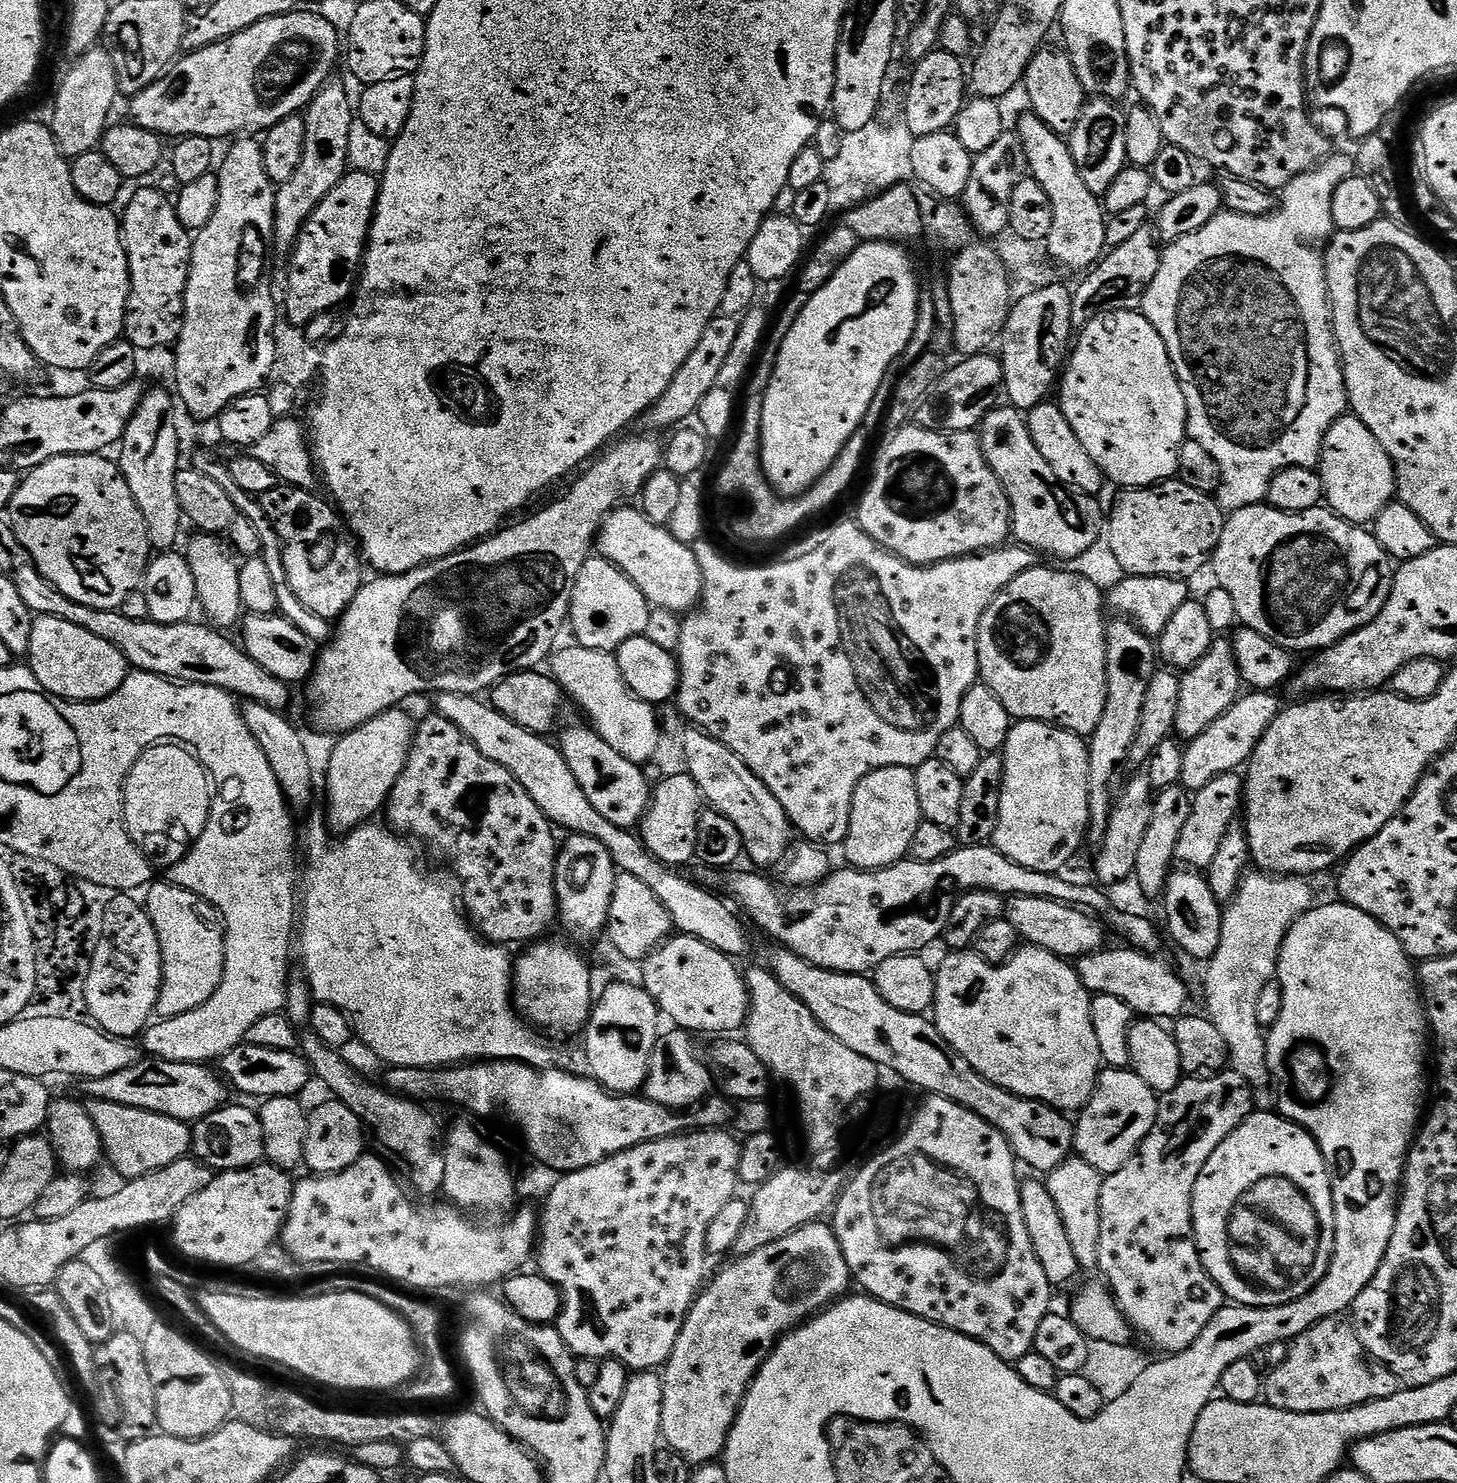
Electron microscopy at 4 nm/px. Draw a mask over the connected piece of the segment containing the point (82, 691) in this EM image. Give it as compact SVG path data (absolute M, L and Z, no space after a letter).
M36 616L33 619L26 664L49 694L73 702L105 700L117 692L130 671L122 650L90 634L90 630L74 626L74 622L53 616Z

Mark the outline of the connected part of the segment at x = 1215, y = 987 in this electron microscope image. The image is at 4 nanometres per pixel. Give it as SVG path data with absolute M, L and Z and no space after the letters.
M1260 870L1245 875L1239 892L1223 909L1220 945L1206 964L1206 1015L1214 1026L1218 1026L1218 1034L1222 1034L1226 1041L1231 1071L1246 1078L1252 1087L1253 1105L1262 1112L1276 1108L1276 1094L1268 1069L1266 1032L1261 1028L1254 1009L1258 1006L1258 994L1262 994L1262 989L1277 975L1285 934L1299 916L1313 907L1312 888L1308 884L1311 883L1304 878L1265 874Z

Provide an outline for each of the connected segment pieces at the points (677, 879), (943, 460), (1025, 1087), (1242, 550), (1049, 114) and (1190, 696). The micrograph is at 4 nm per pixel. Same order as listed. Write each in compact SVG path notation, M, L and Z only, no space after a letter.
M442 692L435 700L435 715L454 722L466 734L466 738L470 738L470 742L474 742L474 746L478 746L478 750L482 750L486 758L490 758L490 762L498 762L498 766L510 770L510 774L514 774L514 778L518 778L518 782L526 786L526 794L530 794L530 798L538 802L538 810L542 810L542 814L546 814L546 818L557 829L565 828L565 833L586 835L602 842L620 872L634 874L634 878L646 882L658 902L666 906L666 914L670 914L672 927L677 933L697 936L702 942L733 958L747 954L748 932L744 929L745 921L731 907L728 909L716 897L719 895L715 891L697 884L687 875L679 876L675 867L663 864L650 855L647 846L635 831L614 826L614 822L606 822L606 818L602 818L602 814L598 814L594 806L590 806L590 798L582 794L578 778L574 778L566 758L553 741L551 744L551 739L518 726L518 722L503 716L487 699L479 695Z
M905 426L895 429L891 435L892 437L881 446L880 453L876 456L876 465L872 468L872 481L869 482L868 489L865 490L864 497L860 500L858 523L862 531L870 534L870 538L874 538L874 542L878 542L886 551L902 558L907 564L931 566L941 564L943 560L958 560L962 556L975 556L1001 547L1007 541L1004 539L1012 536L1012 507L1008 501L1008 495L1004 493L1004 487L998 482L994 470L990 470L984 457L984 450L980 445L979 435L975 431L935 432L919 426Z
M1031 946L1017 948L1014 955L1005 964L986 962L975 950L949 951L947 955L948 957L941 962L940 969L937 967L934 972L936 978L934 1023L942 1034L942 1038L946 1038L949 1046L958 1054L962 1054L962 1058L966 1058L966 1062L970 1062L970 1066L974 1066L974 1070L978 1070L978 1074L982 1074L982 1078L986 1078L986 1082L994 1082L994 1086L1015 1096L1037 1100L1043 1104L1049 1104L1051 1108L1059 1108L1065 1114L1079 1113L1094 1094L1096 1081L1099 1080L1102 1071L1102 1061L1098 1050L1098 1034L1094 1034L1094 1022L1090 1018L1093 995L1086 990L1086 986L1082 986L1082 978L1078 978L1075 967L1065 957L1055 956L1050 954L1050 950Z
M1262 503L1251 504L1242 510L1231 513L1225 519L1220 541L1216 551L1212 554L1210 568L1216 571L1215 583L1219 587L1225 588L1230 593L1230 598L1234 598L1234 610L1236 611L1237 621L1243 627L1258 630L1258 634L1270 638L1270 642L1278 642L1278 646L1287 648L1293 654L1299 654L1299 652L1312 654L1317 650L1331 648L1332 645L1338 643L1342 638L1346 638L1352 632L1356 632L1358 629L1366 627L1370 622L1374 622L1374 618L1378 618L1382 606L1386 606L1388 595L1392 593L1392 582L1394 579L1393 561L1390 559L1387 550L1376 541L1375 535L1367 527L1352 524L1349 520L1343 520L1327 506L1311 508L1305 512L1283 512L1269 506L1267 503Z
M1045 46L1037 50L1027 70L1024 71L1022 92L1028 95L1034 115L1059 136L1068 138L1078 125L1078 120L1082 118L1086 93L1082 82L1078 82L1072 57L1063 47Z
M1226 638L1213 639L1206 655L1181 675L1173 728L1175 735L1184 742L1193 740L1216 722L1239 699L1241 692L1242 681L1231 641Z

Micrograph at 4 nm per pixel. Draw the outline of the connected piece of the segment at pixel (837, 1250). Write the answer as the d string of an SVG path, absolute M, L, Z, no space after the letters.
M824 1222L807 1224L805 1228L786 1234L786 1238L770 1242L770 1246L762 1246L762 1250L754 1250L754 1254L733 1261L716 1277L713 1275L696 1297L691 1312L684 1317L678 1342L662 1369L662 1440L679 1459L687 1460L692 1466L710 1464L723 1457L728 1432L740 1412L748 1385L760 1373L761 1366L776 1349L781 1336L811 1320L837 1300L847 1297L850 1292L848 1287L854 1284L836 1233Z

